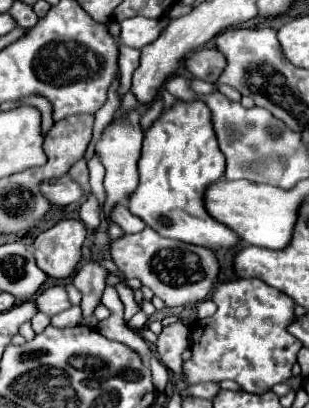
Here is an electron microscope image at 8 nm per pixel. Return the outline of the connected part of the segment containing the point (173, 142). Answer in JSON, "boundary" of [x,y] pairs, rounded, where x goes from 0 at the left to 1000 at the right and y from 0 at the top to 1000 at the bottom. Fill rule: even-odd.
{"boundary":[[[573,250],[560,265],[528,270],[528,279],[515,284],[515,294],[469,324],[463,338],[463,363],[456,363],[456,387],[450,387],[450,461],[437,466],[437,475],[417,485],[411,505],[417,515],[430,515],[430,525],[443,525],[456,539],[476,544],[482,559],[495,559],[508,574],[534,578],[534,583],[560,583],[599,598],[625,598],[625,603],[657,603],[657,608],[773,608],[780,603],[780,583],[735,559],[728,549],[715,549],[709,539],[696,539],[670,515],[663,515],[663,466],[702,446],[715,431],[728,426],[728,382],[702,358],[702,333],[689,328],[689,304],[676,299],[676,265],[657,250]]]}

